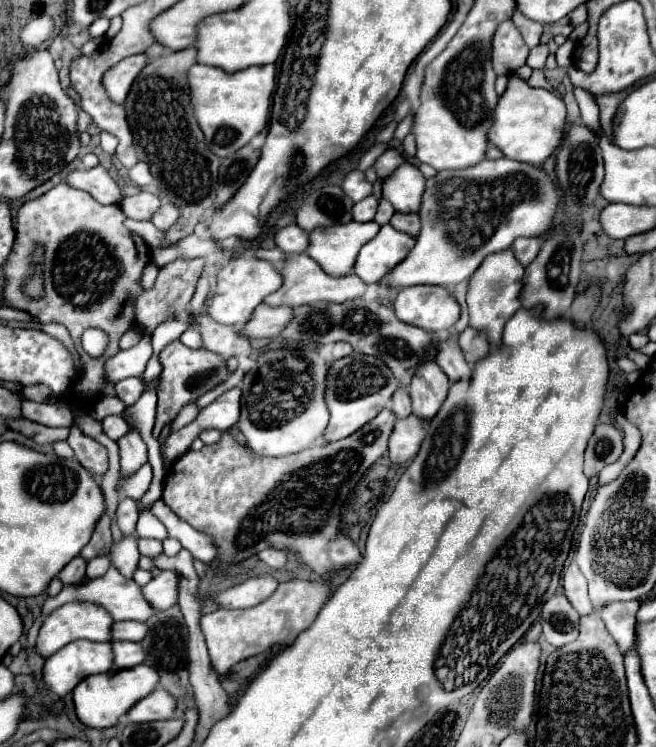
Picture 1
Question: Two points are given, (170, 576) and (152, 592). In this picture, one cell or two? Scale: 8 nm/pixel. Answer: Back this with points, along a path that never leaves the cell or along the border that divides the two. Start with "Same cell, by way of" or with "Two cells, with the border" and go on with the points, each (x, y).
Same cell, by way of (160, 582)

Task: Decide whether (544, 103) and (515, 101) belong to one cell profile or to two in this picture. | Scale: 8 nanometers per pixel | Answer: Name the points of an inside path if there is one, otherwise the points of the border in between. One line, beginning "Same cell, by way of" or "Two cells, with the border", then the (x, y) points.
Same cell, by way of (529, 99)

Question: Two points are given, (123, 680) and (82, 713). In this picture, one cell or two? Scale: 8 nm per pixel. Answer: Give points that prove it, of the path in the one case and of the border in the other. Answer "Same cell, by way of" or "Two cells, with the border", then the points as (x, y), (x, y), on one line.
Same cell, by way of (107, 696)

